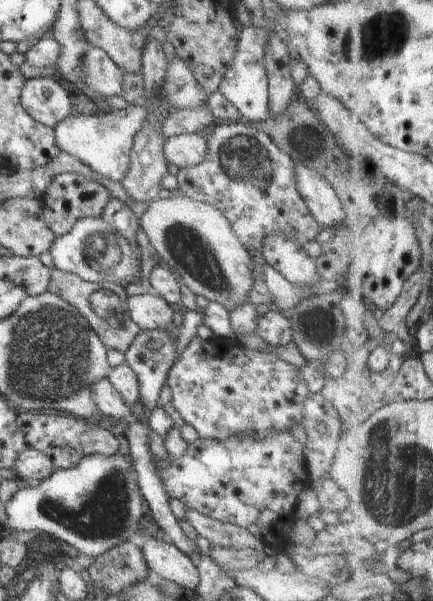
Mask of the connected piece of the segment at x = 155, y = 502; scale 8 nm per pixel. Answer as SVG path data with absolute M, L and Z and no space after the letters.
M141 418L141 420L132 419L132 421L130 421L129 429L126 432L127 441L129 442L129 458L131 459L134 472L136 473L139 490L141 492L142 498L147 501L149 509L153 513L153 518L155 520L155 530L160 529L167 533L167 536L171 538L173 545L180 552L183 552L189 559L197 563L200 559L200 549L198 548L195 541L189 540L186 533L187 529L182 524L182 522L175 518L171 511L167 492L165 492L165 488L163 488L163 482L159 480L156 464L153 462L154 455L151 452L151 448L149 448L149 430L152 429L147 423L147 420L145 420L145 418Z

